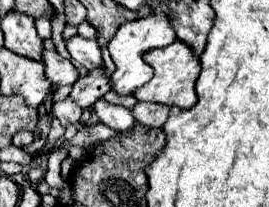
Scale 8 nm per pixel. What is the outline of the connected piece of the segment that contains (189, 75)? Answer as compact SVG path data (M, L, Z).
M174 40L172 44L168 44L164 48L148 50L144 54L144 60L148 64L152 64L156 74L154 74L154 78L144 88L138 88L134 92L134 96L140 102L158 102L158 104L178 106L178 108L192 108L198 102L196 80L198 80L198 76L202 72L202 64L200 64L198 56L194 54L194 50L188 48L188 44L184 44L182 40Z

